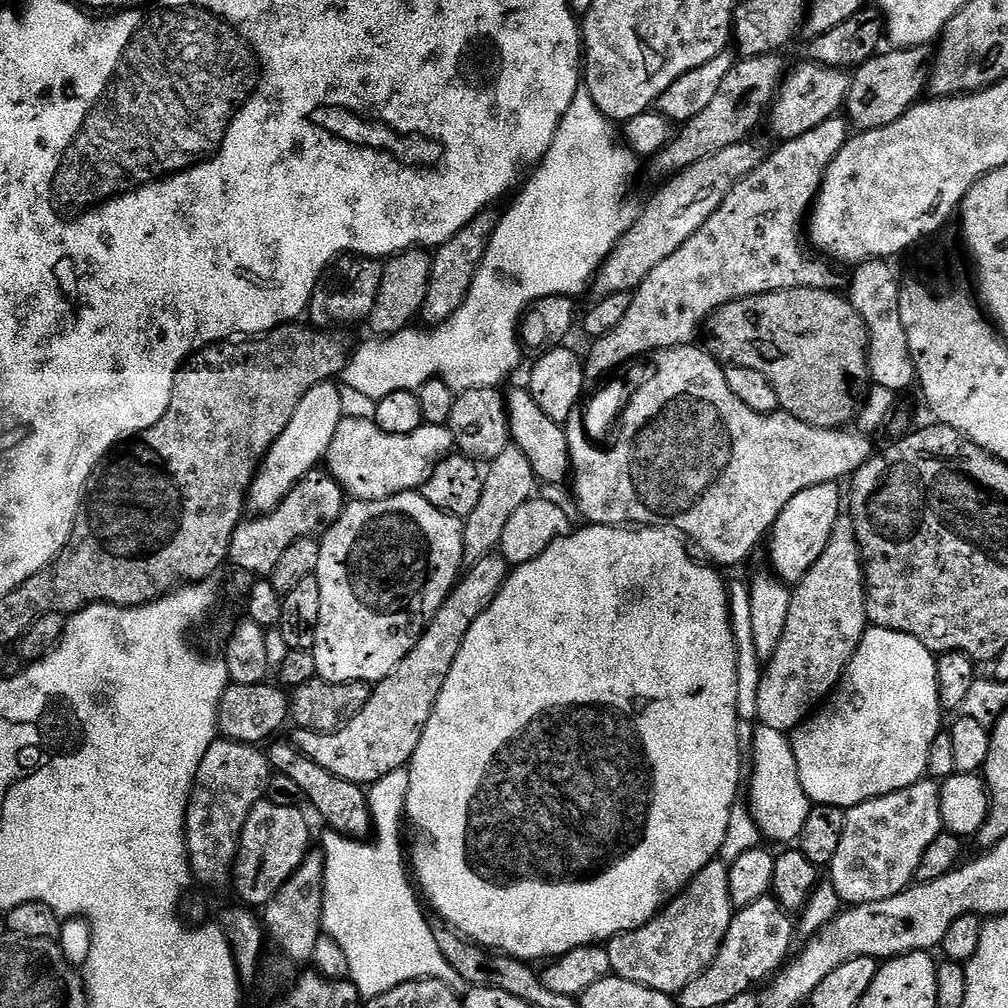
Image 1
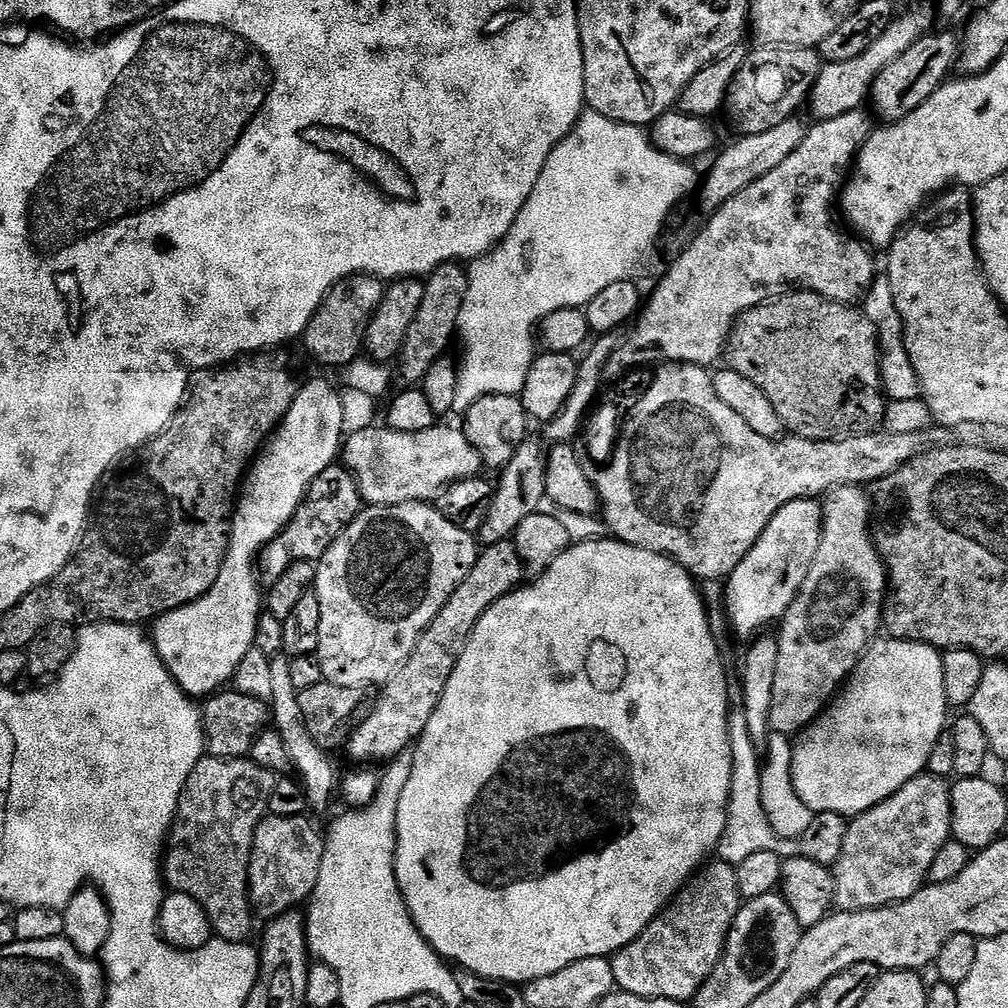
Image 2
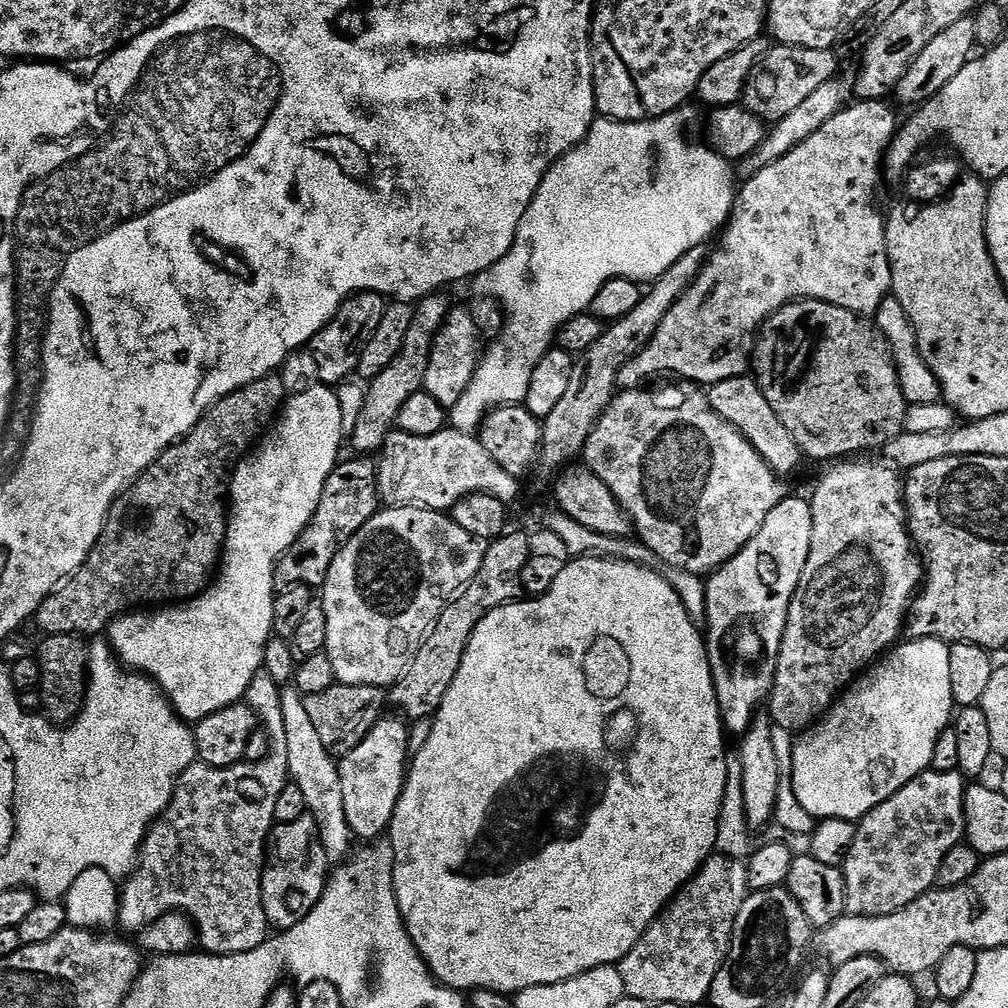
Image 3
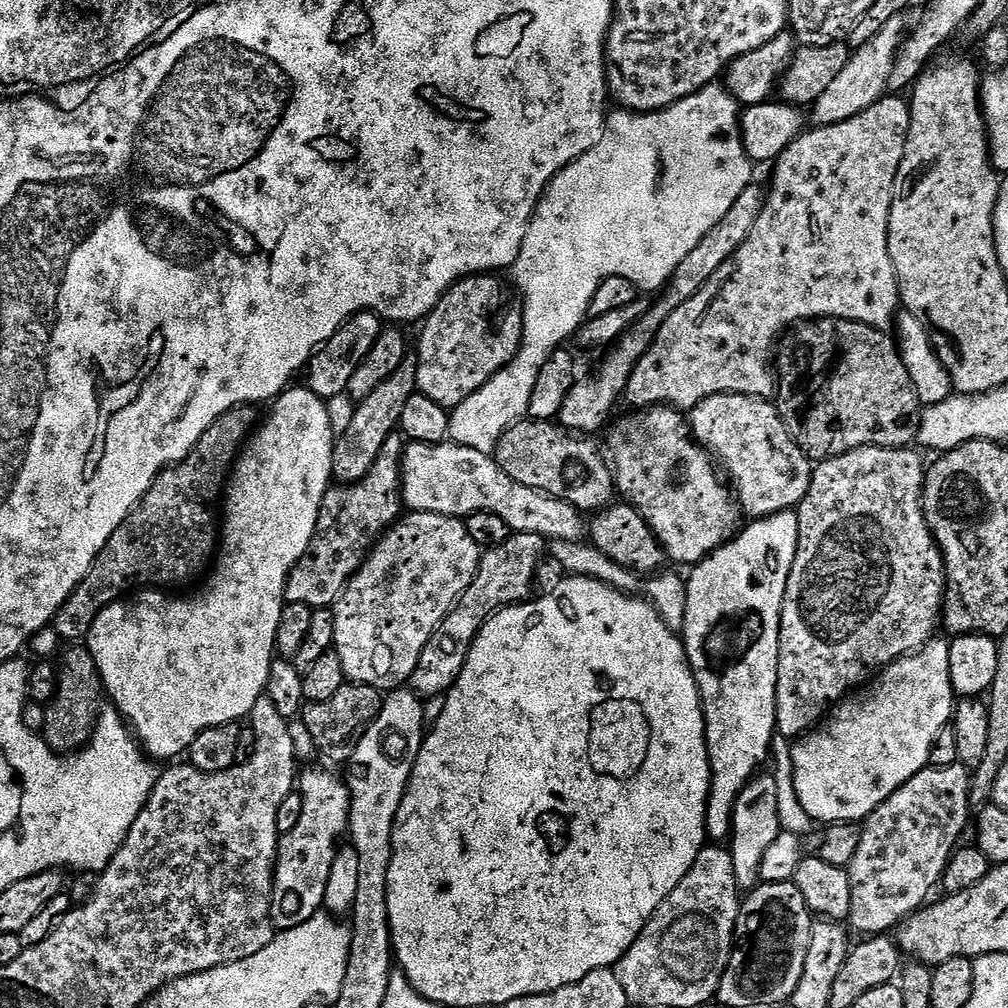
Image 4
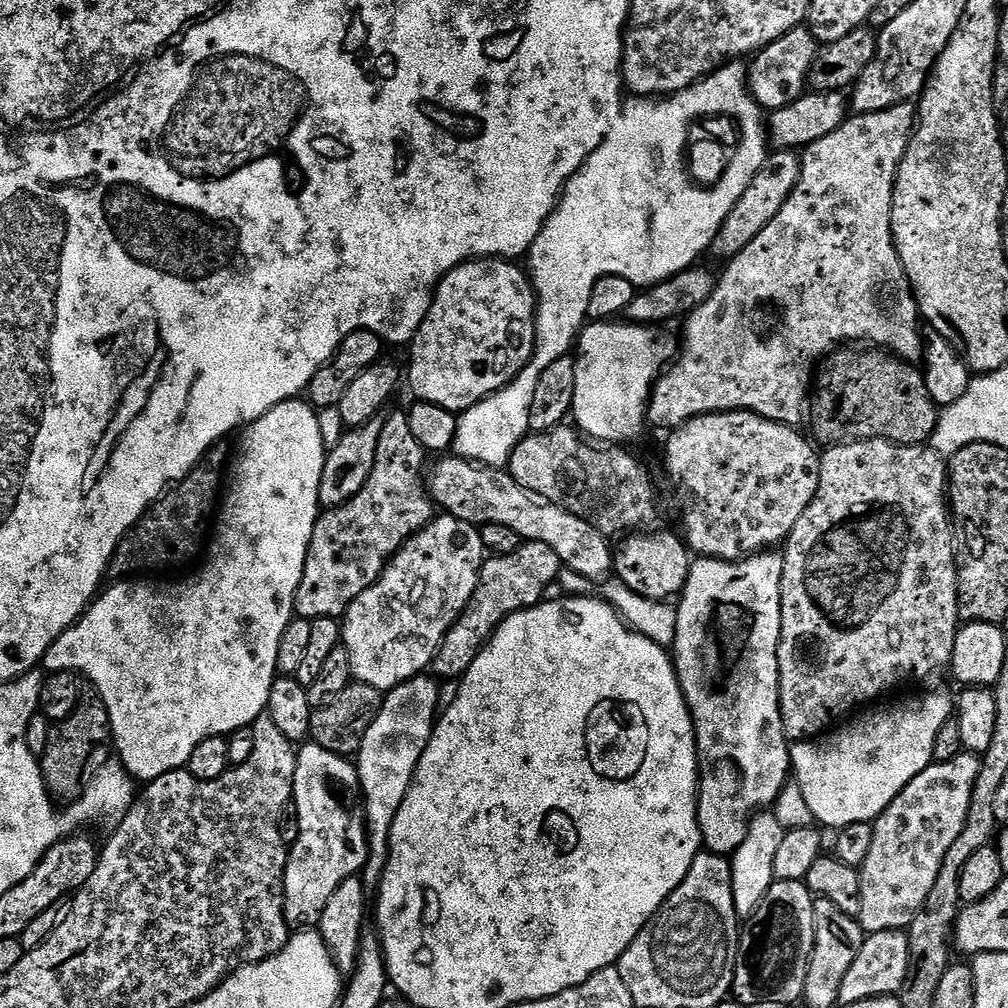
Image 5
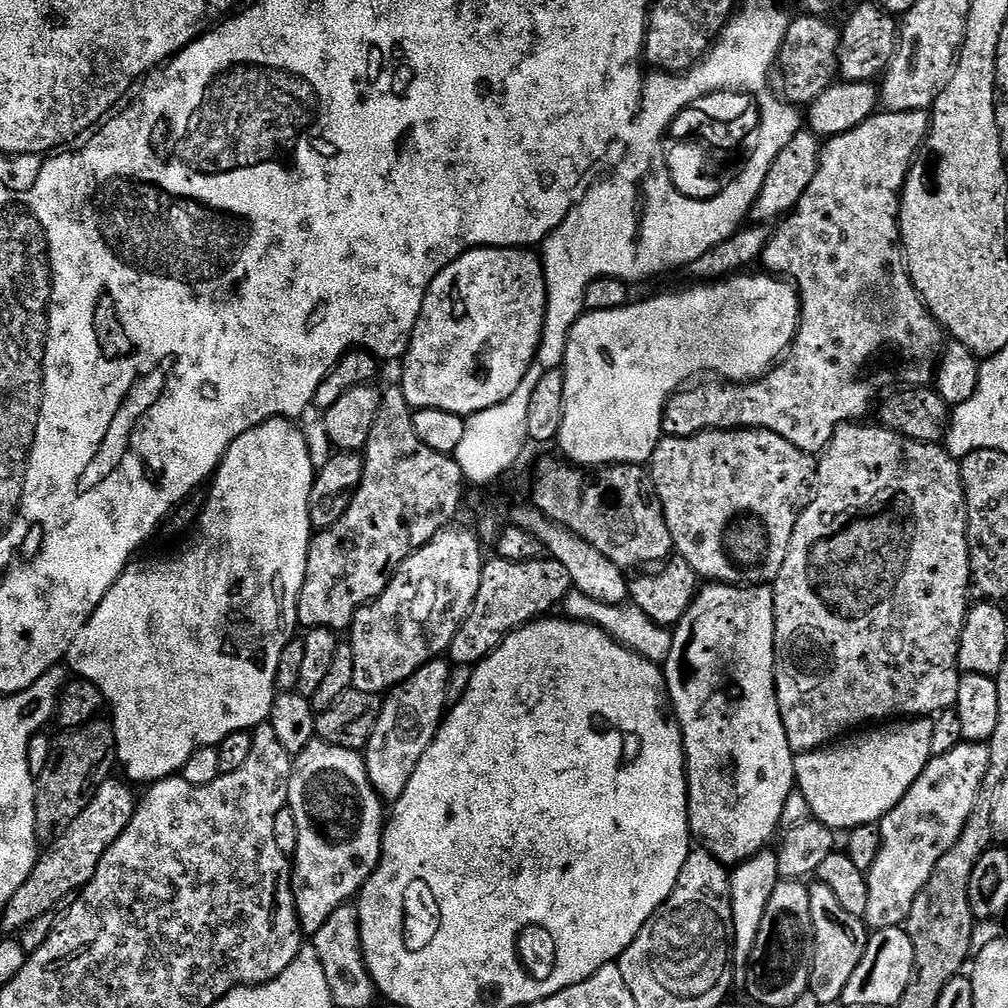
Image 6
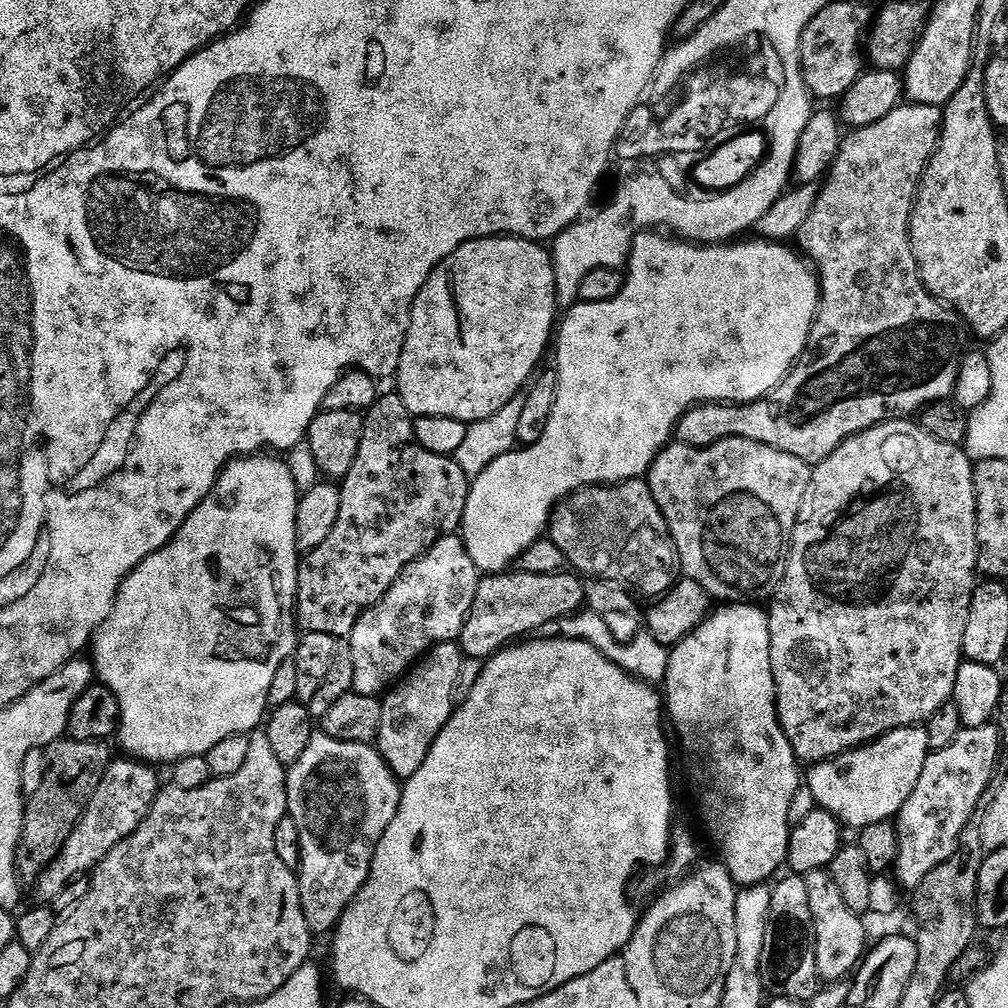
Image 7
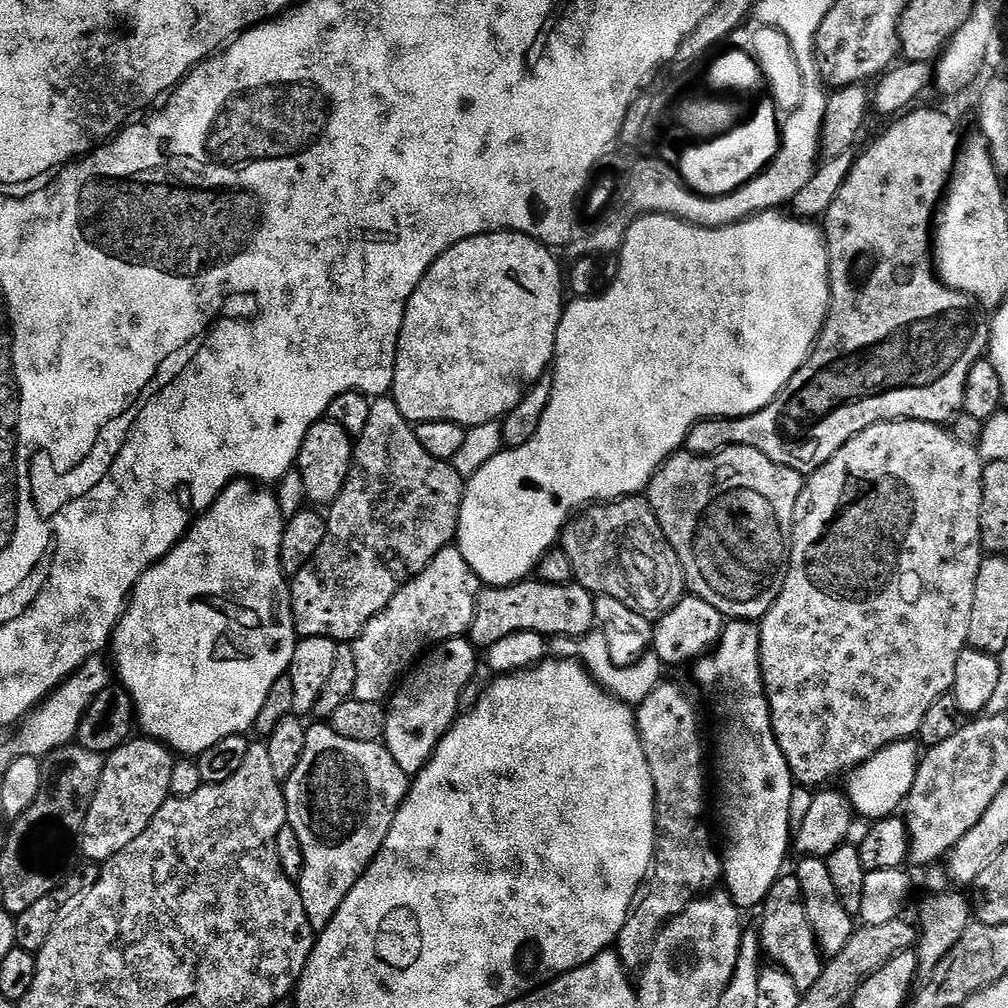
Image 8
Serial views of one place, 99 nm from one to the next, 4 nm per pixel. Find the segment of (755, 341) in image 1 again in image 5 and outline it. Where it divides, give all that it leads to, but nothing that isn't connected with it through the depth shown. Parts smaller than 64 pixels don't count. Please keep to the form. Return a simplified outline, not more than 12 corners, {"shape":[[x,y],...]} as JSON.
{"shape":[[841,346],[810,396],[824,446],[924,446],[940,412],[923,371]]}

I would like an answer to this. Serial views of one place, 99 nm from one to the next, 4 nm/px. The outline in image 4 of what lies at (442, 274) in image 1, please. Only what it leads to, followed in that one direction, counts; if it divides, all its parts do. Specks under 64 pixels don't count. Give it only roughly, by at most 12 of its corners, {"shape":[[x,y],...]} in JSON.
{"shape":[[409,358],[357,403],[332,445],[332,478],[370,474],[417,392]]}

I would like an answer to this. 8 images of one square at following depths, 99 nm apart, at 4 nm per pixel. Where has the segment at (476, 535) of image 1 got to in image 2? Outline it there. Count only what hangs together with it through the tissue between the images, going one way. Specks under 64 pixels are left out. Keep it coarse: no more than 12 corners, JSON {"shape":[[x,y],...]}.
{"shape":[[529,438],[499,469],[481,545],[512,540],[546,500],[545,445]]}

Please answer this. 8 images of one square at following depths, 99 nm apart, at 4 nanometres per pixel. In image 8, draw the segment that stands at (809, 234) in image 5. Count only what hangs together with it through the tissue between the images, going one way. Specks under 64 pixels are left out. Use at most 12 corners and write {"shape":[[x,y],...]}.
{"shape":[[905,111],[822,218],[828,316],[762,410],[683,451],[801,474],[947,425],[988,351],[930,227],[962,136]]}

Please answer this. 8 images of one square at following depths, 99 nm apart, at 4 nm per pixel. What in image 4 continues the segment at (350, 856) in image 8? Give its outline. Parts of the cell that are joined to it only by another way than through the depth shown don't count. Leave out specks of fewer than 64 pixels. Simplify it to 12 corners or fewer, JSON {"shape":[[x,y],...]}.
{"shape":[[299,773],[302,818],[276,846],[272,922],[324,908],[348,830],[348,785]]}

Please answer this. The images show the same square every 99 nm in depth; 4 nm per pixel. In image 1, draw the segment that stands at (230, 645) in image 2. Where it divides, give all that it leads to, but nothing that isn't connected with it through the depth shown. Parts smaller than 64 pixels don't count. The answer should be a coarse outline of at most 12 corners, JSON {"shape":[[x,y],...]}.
{"shape":[[314,386],[264,455],[247,507],[263,514],[327,457],[340,388]]}

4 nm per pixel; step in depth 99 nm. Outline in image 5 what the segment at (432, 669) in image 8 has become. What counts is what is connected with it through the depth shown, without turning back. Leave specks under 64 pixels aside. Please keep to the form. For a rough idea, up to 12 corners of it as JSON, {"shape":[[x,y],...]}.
{"shape":[[440,684],[387,693],[355,757],[380,887],[390,826],[436,726]]}

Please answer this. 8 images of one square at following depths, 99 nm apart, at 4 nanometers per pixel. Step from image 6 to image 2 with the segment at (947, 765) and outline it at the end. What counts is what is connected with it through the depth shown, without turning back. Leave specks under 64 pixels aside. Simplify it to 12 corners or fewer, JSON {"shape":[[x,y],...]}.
{"shape":[[918,775],[853,815],[836,908],[861,912],[928,884],[952,790]]}

